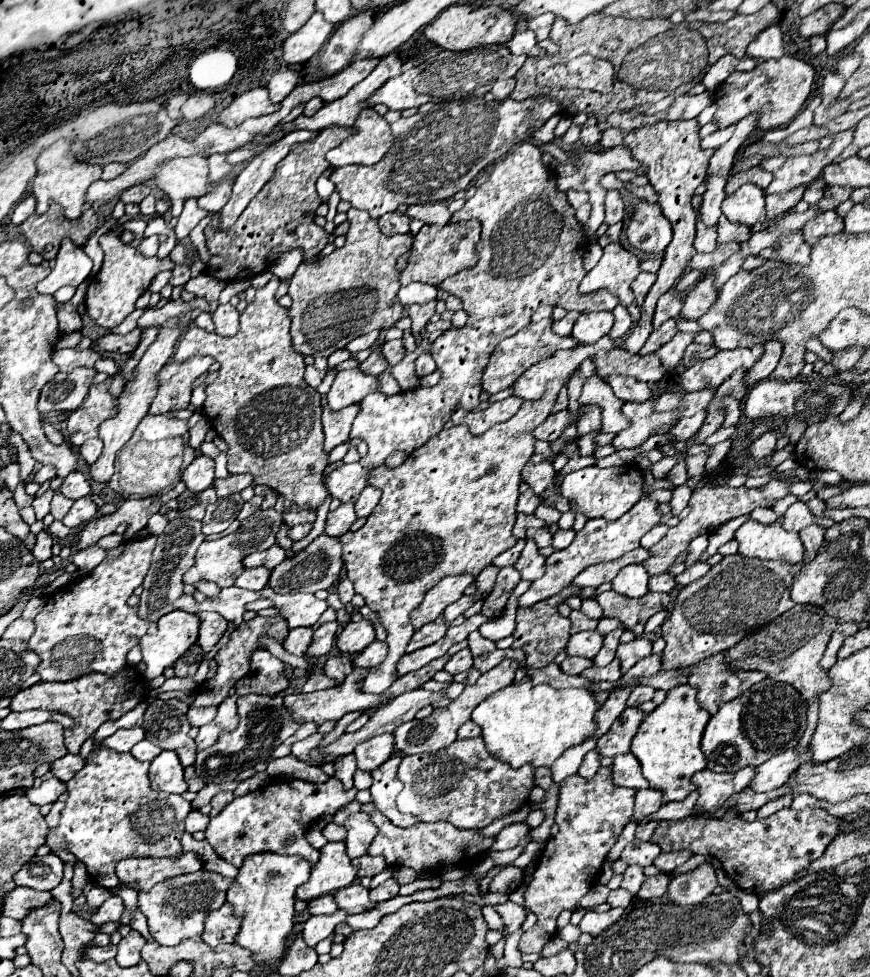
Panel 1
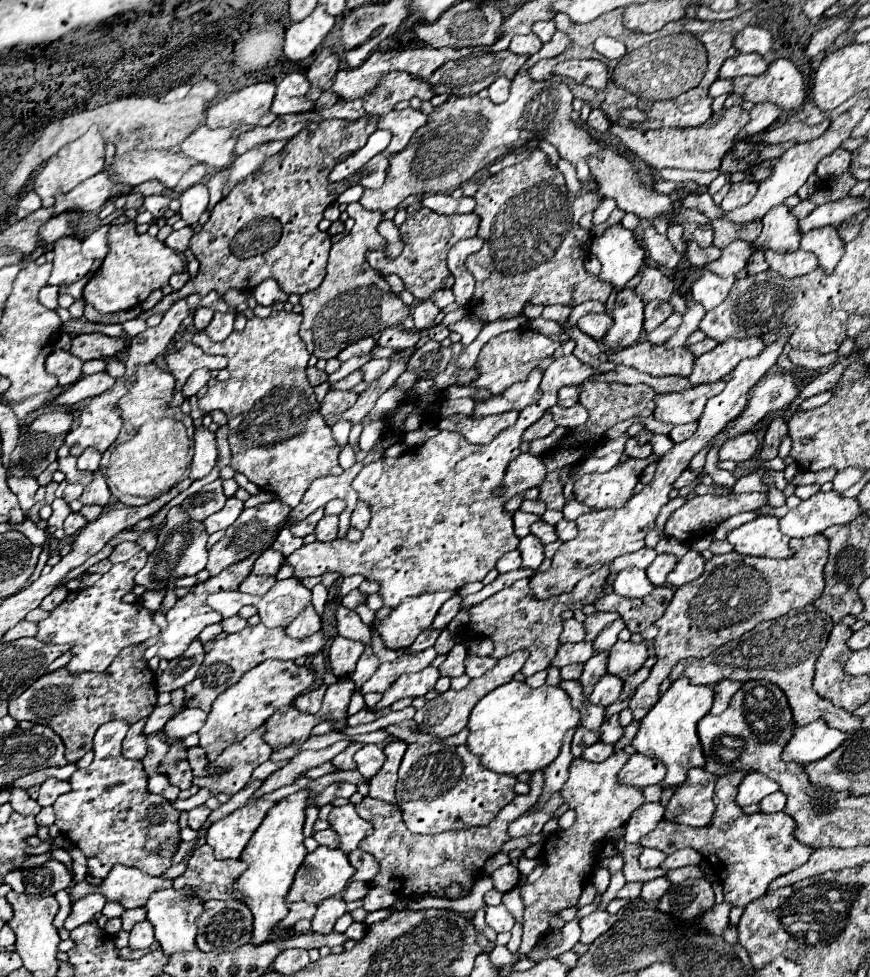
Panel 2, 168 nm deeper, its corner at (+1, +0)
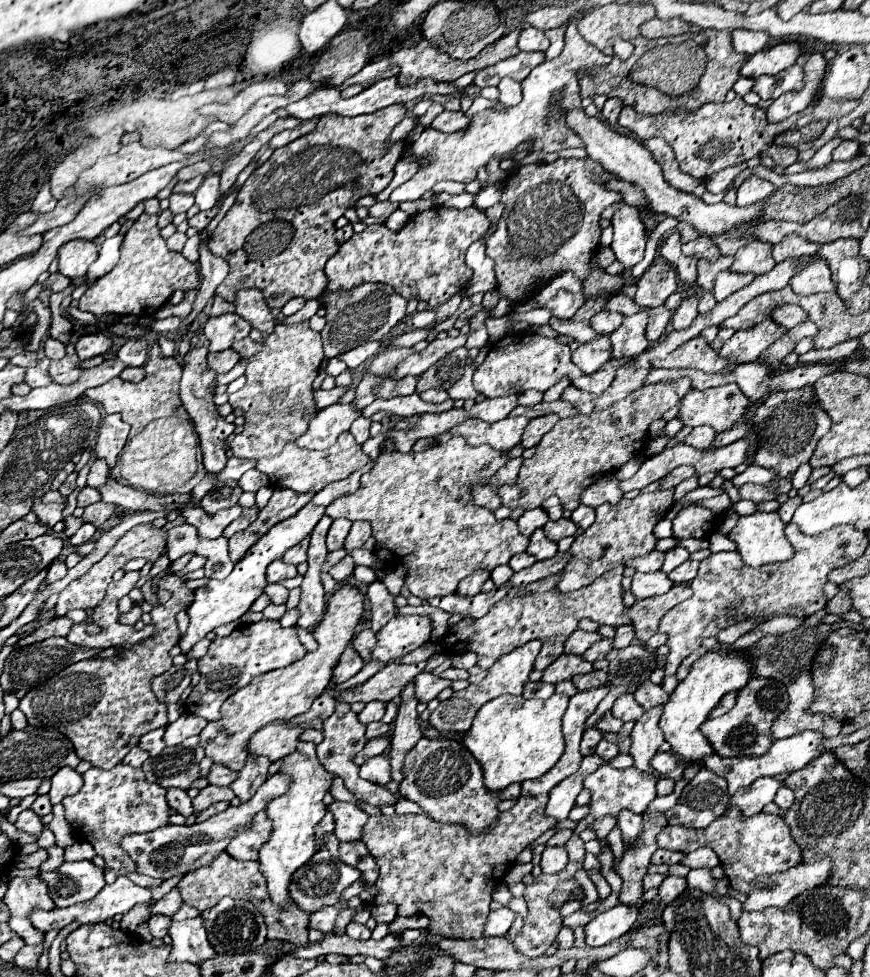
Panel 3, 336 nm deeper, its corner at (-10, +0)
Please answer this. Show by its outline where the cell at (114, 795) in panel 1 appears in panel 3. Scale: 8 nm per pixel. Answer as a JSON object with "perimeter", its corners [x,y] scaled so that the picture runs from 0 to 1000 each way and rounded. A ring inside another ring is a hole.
{"perimeter":[[[136,782],[126,788],[103,786],[97,790],[97,805],[90,813],[71,819],[76,827],[76,841],[101,860],[110,874],[122,882],[122,905],[129,905],[138,897],[147,897],[159,907],[182,907],[186,901],[175,901],[172,897],[161,897],[152,888],[152,880],[143,876],[143,870],[136,868],[136,862],[154,852],[172,852],[184,845],[191,845],[195,827],[191,823],[191,809],[182,802],[170,802],[161,786]]]}

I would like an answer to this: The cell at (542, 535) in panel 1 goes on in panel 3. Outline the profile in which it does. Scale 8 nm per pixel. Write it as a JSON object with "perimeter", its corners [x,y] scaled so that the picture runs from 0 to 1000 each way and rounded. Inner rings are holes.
{"perimeter":[[[644,530],[644,532],[639,532],[639,534],[628,534],[625,536],[625,547],[632,551],[632,553],[637,553],[637,555],[641,555],[641,553],[646,553],[646,551],[651,551],[651,549],[660,549],[663,545],[664,538],[655,532],[655,530]]]}

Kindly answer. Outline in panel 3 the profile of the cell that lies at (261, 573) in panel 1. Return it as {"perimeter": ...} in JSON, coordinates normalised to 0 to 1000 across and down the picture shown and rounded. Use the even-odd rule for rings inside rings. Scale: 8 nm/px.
{"perimeter":[[[308,598],[303,602],[303,606],[310,610],[310,614],[315,618],[329,618],[329,614],[331,614],[331,604],[326,600],[320,600],[320,598]]]}

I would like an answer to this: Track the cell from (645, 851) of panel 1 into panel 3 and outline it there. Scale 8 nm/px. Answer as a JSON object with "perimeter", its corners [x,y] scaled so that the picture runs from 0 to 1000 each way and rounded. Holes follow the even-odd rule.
{"perimeter":[[[754,870],[754,872],[749,874],[749,884],[768,884],[768,886],[772,886],[772,884],[779,884],[779,882],[784,882],[784,878],[786,878],[786,874],[784,874],[784,872]]]}

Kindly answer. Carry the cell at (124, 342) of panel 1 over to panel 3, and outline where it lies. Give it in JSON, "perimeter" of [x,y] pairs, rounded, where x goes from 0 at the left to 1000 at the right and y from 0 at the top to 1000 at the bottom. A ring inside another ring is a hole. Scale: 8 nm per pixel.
{"perimeter":[[[110,340],[110,342],[97,342],[87,350],[87,362],[90,362],[92,368],[120,362],[126,356],[129,356],[129,348],[122,346],[120,342],[115,342],[115,340]]]}

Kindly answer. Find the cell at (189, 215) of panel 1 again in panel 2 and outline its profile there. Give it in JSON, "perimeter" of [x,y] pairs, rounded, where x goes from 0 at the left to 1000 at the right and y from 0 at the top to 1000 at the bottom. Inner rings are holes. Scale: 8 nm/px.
{"perimeter":[[[226,188],[226,190],[220,190],[217,194],[213,194],[206,203],[208,207],[208,223],[217,229],[217,231],[224,231],[229,221],[236,217],[238,209],[240,209],[240,197],[238,197],[238,190],[236,188]]]}

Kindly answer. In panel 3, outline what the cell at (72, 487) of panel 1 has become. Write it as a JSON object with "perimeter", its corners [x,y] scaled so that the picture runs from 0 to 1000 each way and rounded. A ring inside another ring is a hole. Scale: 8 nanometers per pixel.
{"perimeter":[[[94,499],[94,504],[90,506],[90,518],[94,518],[94,520],[99,520],[99,518],[103,518],[103,516],[108,516],[108,514],[115,514],[117,512],[117,508],[115,508],[115,504],[110,502],[110,499]]]}

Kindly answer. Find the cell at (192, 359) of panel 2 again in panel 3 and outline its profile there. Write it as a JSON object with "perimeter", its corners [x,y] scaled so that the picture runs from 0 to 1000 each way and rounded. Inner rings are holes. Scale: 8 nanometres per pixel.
{"perimeter":[[[267,356],[257,360],[241,360],[239,362],[239,373],[248,373],[248,381],[262,381],[271,375],[276,368],[276,362],[271,362]]]}

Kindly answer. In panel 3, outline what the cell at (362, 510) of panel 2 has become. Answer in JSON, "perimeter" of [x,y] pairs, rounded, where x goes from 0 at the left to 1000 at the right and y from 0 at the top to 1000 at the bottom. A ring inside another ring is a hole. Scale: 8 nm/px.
{"perimeter":[[[407,534],[402,540],[402,547],[398,549],[398,557],[395,563],[407,563],[407,561],[416,561],[416,557],[428,549],[428,540],[423,534]]]}

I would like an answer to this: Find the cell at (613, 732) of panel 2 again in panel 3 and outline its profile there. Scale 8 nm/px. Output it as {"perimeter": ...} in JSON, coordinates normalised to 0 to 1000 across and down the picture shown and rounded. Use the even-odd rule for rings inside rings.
{"perimeter":[[[697,729],[687,739],[685,739],[685,745],[692,747],[692,749],[710,749],[715,745],[715,739],[708,737],[701,729]]]}

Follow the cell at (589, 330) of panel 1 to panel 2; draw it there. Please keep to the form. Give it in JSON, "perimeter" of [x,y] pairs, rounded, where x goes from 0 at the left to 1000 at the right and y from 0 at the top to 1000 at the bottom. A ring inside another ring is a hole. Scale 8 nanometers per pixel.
{"perimeter":[[[675,321],[663,332],[666,338],[670,338],[675,344],[684,348],[691,348],[698,342],[700,334],[705,334],[705,325],[698,321]]]}

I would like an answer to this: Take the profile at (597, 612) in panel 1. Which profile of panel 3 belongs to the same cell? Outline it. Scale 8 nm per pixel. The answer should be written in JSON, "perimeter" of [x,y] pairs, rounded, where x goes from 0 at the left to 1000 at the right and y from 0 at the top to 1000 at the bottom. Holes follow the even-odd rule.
{"perimeter":[[[692,653],[690,657],[685,657],[680,663],[676,663],[674,667],[671,667],[671,676],[676,676],[676,678],[685,678],[685,676],[692,676],[697,669],[699,669],[699,665],[703,663],[703,655],[697,655],[697,653]]]}

